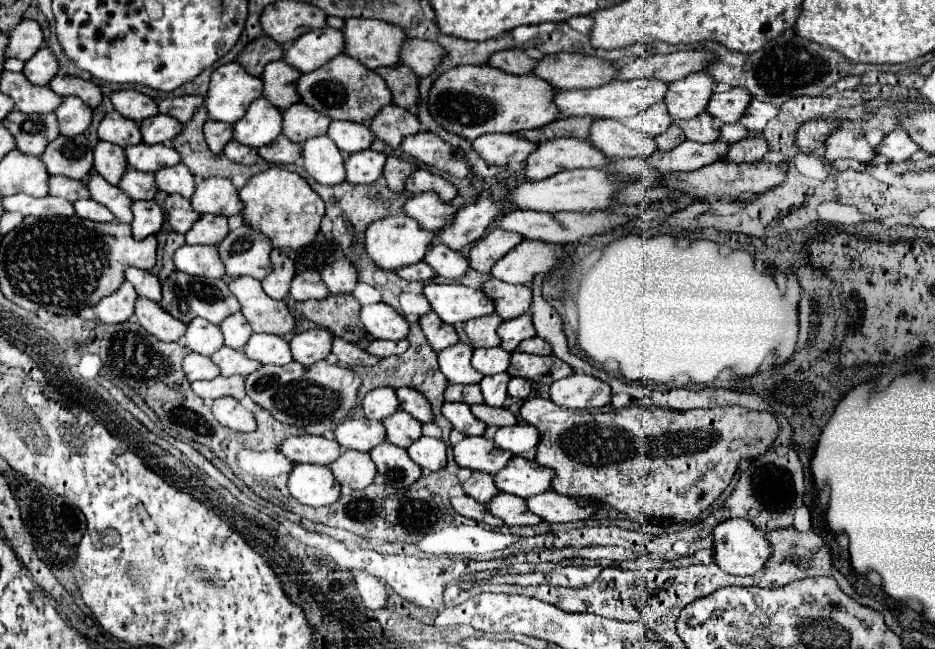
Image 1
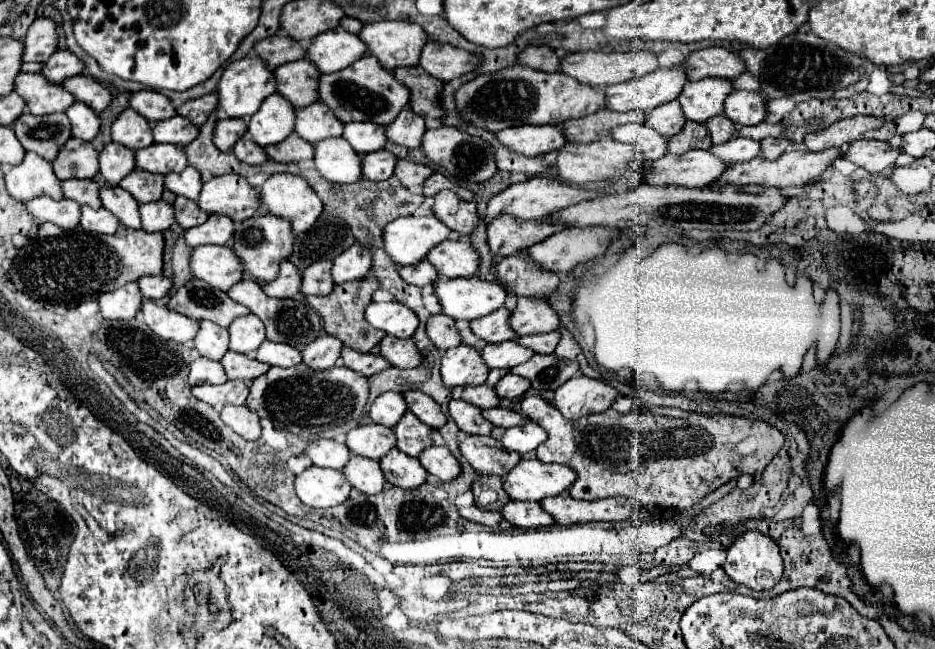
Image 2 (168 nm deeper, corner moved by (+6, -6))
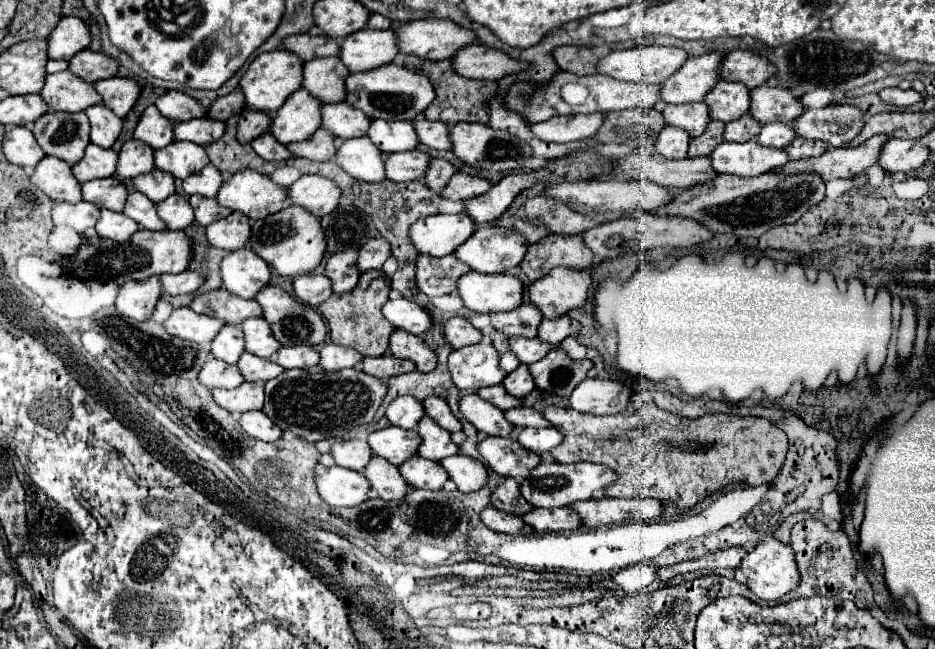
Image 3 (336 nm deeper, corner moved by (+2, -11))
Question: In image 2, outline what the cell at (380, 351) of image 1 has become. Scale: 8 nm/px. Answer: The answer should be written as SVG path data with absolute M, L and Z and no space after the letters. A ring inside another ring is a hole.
M384 336L380 342L380 356L386 356L396 368L416 368L422 362L422 354L410 338Z

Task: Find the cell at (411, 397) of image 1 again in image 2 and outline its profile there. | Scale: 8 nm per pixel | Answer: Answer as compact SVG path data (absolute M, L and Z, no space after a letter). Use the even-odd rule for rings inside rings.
M410 390L404 394L406 402L408 402L408 410L412 414L416 414L422 422L426 422L432 428L442 428L446 424L446 416L440 412L440 406L436 404L436 400L420 390Z

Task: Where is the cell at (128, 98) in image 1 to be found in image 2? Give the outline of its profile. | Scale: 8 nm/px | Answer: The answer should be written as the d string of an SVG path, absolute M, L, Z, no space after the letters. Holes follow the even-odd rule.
M142 90L142 92L136 92L132 98L130 98L130 108L134 110L140 110L140 114L144 118L148 118L150 122L160 122L160 120L166 120L166 118L172 118L176 116L176 108L172 106L172 102L160 94L160 92L154 92L154 90Z

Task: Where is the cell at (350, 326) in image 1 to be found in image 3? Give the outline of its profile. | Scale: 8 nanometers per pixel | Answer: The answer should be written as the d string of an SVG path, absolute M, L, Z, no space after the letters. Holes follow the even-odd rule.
M368 271L360 275L358 285L354 291L344 293L344 295L332 295L324 303L318 305L318 313L328 321L330 327L330 339L336 345L352 347L364 357L382 357L388 349L388 337L394 331L394 327L384 319L382 315L382 305L388 301L388 291L390 291L390 281L382 271Z

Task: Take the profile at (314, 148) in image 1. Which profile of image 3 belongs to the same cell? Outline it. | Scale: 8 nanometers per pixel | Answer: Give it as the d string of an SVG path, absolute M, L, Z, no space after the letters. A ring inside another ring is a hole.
M366 137L346 139L338 145L334 161L338 167L342 167L350 177L366 183L378 183L384 175L384 159L378 147L370 143Z

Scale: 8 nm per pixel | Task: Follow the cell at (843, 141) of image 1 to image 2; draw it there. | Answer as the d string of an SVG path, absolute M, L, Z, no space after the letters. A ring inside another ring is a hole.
M858 140L850 144L844 152L844 158L862 166L870 174L888 172L894 168L896 158L902 154L900 148L892 148L888 142L880 140Z

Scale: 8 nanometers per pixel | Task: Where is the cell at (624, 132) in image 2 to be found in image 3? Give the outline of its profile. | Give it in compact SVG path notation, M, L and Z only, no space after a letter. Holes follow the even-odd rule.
M664 127L656 139L656 153L668 157L668 159L684 159L688 151L688 133L678 127Z

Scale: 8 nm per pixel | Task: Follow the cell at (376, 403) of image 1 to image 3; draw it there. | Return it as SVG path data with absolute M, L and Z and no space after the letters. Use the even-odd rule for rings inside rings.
M398 397L386 409L386 419L402 429L416 429L418 421L424 417L424 407L414 397Z

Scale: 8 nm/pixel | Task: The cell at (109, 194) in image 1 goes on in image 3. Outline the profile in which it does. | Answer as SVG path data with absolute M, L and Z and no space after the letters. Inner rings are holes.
M132 191L126 197L126 207L122 211L126 217L134 219L140 229L150 229L150 231L164 231L166 225L158 219L156 215L156 205L142 193Z

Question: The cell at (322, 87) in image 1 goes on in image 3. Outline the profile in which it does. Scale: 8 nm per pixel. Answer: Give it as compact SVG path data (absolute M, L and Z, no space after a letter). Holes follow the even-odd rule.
M394 63L382 65L378 69L370 69L366 73L350 73L346 79L346 99L354 109L364 111L370 119L386 119L386 121L412 121L424 113L424 109L434 101L434 89L424 75L412 73Z

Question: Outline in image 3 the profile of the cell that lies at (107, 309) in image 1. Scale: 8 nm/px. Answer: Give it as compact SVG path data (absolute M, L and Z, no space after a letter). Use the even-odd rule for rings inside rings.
M150 277L150 279L138 281L138 283L126 283L118 291L116 311L124 317L130 317L136 321L146 321L146 319L150 319L160 295L162 295L162 291L160 291L158 277Z

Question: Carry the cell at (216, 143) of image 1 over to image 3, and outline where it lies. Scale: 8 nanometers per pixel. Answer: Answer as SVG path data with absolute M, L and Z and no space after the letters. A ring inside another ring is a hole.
M242 111L242 117L238 121L238 143L250 143L258 135L262 135L270 125L270 117L260 111Z

